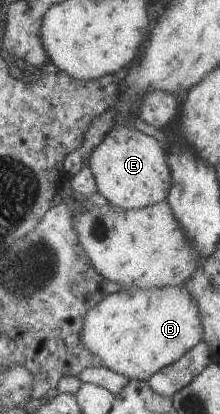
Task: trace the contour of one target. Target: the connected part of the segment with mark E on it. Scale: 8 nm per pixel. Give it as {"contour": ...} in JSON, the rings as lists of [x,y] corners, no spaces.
{"contour":[[[129,126],[109,129],[102,141],[92,148],[87,159],[96,191],[108,202],[122,209],[138,209],[166,200],[171,184],[166,149],[156,138]]]}

